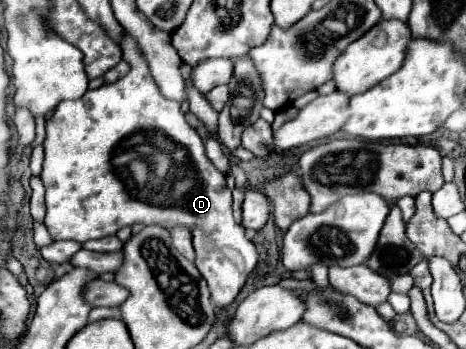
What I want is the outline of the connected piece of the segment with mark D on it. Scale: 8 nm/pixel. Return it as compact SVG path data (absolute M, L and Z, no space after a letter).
M126 31L122 33L122 59L130 65L130 71L120 77L116 83L110 85L102 85L98 89L88 89L80 99L76 101L62 101L58 103L58 107L54 109L54 113L48 117L46 121L46 141L44 141L44 169L42 169L42 181L46 187L46 217L44 217L44 225L48 227L48 219L50 219L50 235L54 241L58 239L74 239L78 243L84 243L88 239L102 239L102 237L110 237L116 235L118 229L126 227L126 225L134 225L134 223L142 223L142 225L162 225L162 227L176 227L176 225L184 225L190 229L192 237L194 237L194 249L196 249L196 267L202 273L202 277L208 283L208 289L212 293L212 301L216 303L216 307L226 307L230 305L236 295L240 293L240 289L246 283L246 277L252 273L252 269L258 263L258 253L256 247L252 245L252 241L246 237L244 227L236 223L234 215L232 215L232 193L226 187L226 177L216 171L216 167L212 165L212 161L206 157L204 151L204 141L198 135L198 131L194 127L190 127L190 123L186 121L186 115L180 111L180 105L176 101L170 101L166 97L162 97L156 81L150 75L148 63L136 43L134 37L130 37Z

